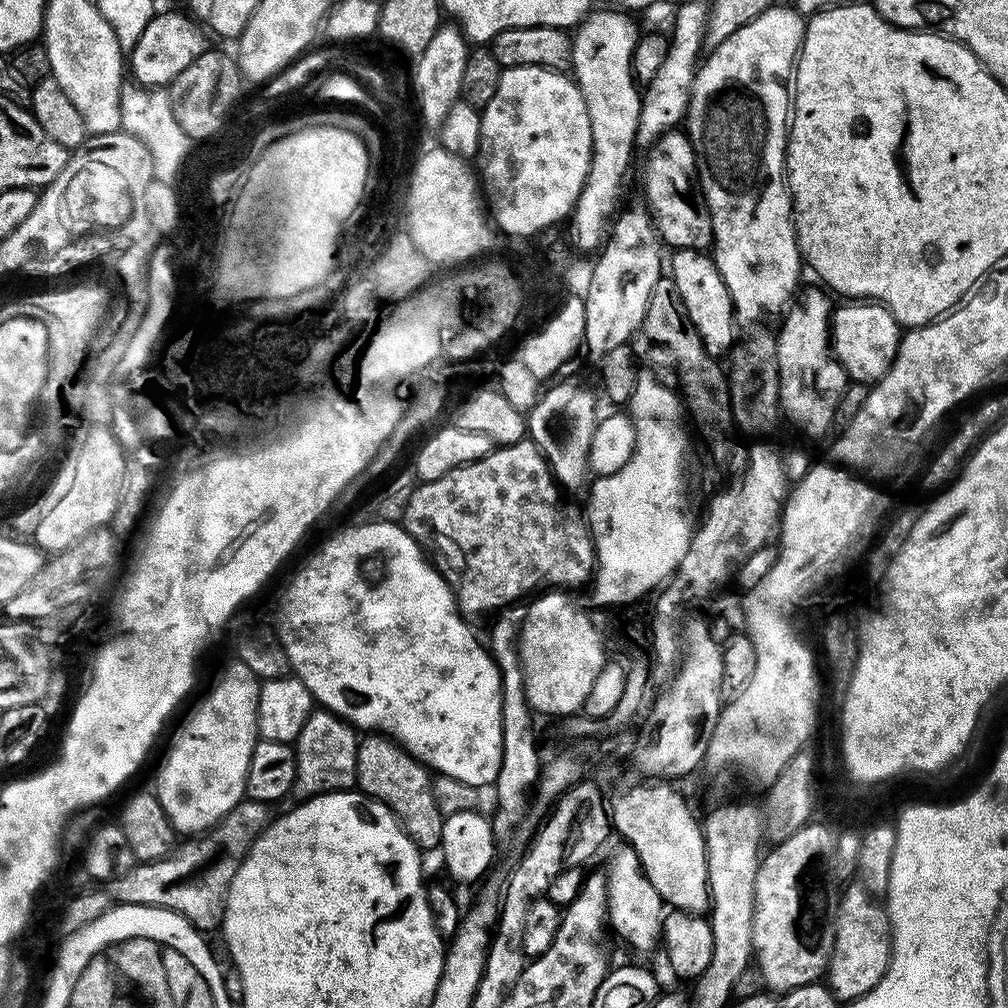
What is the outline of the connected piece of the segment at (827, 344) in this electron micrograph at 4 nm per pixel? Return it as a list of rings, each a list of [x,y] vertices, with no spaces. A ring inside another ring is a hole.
[[[823,287],[808,288],[801,291],[800,308],[796,308],[784,320],[778,331],[776,341],[776,361],[778,362],[778,378],[780,379],[780,407],[783,415],[800,432],[808,436],[824,436],[828,428],[833,427],[833,418],[838,404],[850,383],[850,377],[844,365],[834,355],[834,341],[830,331],[834,304],[828,301],[829,293]]]

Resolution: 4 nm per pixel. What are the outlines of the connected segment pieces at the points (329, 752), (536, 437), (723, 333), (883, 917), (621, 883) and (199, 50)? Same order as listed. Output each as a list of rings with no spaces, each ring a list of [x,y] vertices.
[[[327,710],[311,711],[294,741],[295,795],[300,795],[300,798],[311,798],[324,796],[327,792],[346,792],[355,789],[359,745],[357,729],[341,716],[335,716],[333,712]]]
[[[564,380],[539,393],[539,400],[526,416],[526,432],[548,462],[561,489],[580,488],[589,483],[588,455],[598,423],[596,396],[576,380]]]
[[[678,248],[671,255],[670,279],[678,286],[678,294],[682,294],[682,302],[690,314],[690,320],[694,322],[710,355],[723,357],[723,352],[732,348],[732,339],[738,333],[738,325],[732,313],[732,299],[726,290],[726,282],[722,282],[722,274],[718,274],[715,260],[711,255],[694,248]]]
[[[853,882],[845,892],[843,889],[836,905],[836,937],[832,943],[832,957],[829,958],[826,969],[826,984],[837,1001],[851,1002],[859,996],[864,996],[870,990],[874,990],[874,986],[878,986],[878,982],[884,976],[886,961],[890,955],[890,944],[886,939],[890,932],[890,925],[885,909],[881,905],[879,908],[872,903],[876,902],[864,885]]]
[[[620,846],[608,864],[606,883],[608,885],[607,923],[610,926],[612,923],[613,928],[621,932],[640,952],[650,951],[655,944],[657,947],[662,940],[666,905],[658,890],[650,886],[635,850]]]
[[[157,11],[142,31],[142,36],[130,51],[133,76],[131,79],[137,85],[146,89],[163,89],[171,84],[174,78],[178,78],[178,74],[182,74],[182,70],[186,70],[186,66],[190,66],[194,58],[209,51],[209,37],[205,29],[187,11],[184,12]]]

